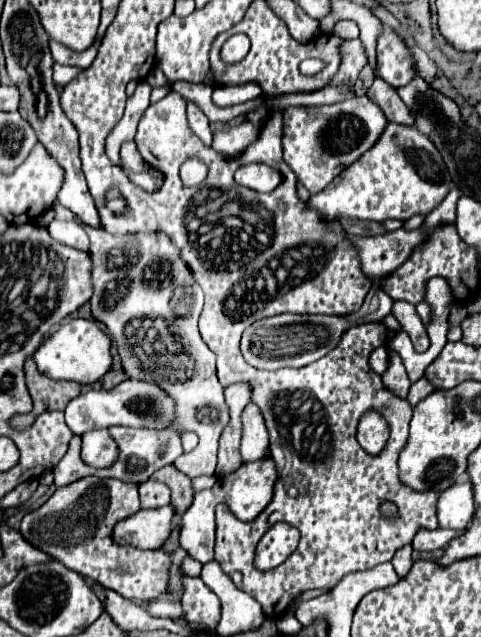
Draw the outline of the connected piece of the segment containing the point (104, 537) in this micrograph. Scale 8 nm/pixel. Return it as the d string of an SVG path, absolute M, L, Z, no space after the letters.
M89 476L57 488L41 508L27 512L21 520L19 532L31 546L43 550L51 558L57 558L67 568L115 590L127 600L145 604L169 592L171 558L161 548L139 550L133 546L121 546L113 540L115 524L139 510L141 502L137 484Z

